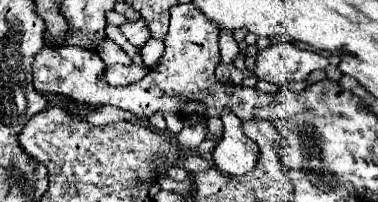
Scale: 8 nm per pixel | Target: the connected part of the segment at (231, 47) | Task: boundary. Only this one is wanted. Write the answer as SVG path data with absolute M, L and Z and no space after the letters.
M220 30L220 52L222 52L222 64L230 64L238 54L238 44L230 30Z

